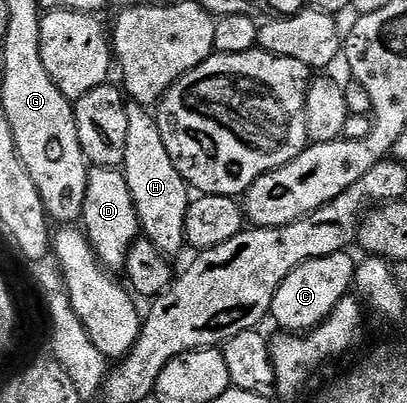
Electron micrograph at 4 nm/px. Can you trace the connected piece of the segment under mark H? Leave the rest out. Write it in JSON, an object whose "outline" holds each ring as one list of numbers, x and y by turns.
{"outline":[[137,104,127,105,126,112,128,140,124,143,124,160,120,169,132,196,138,224,141,233,161,254,174,256,184,246,184,216,192,194,172,156,168,156,168,148,164,148,157,117,147,107]]}

